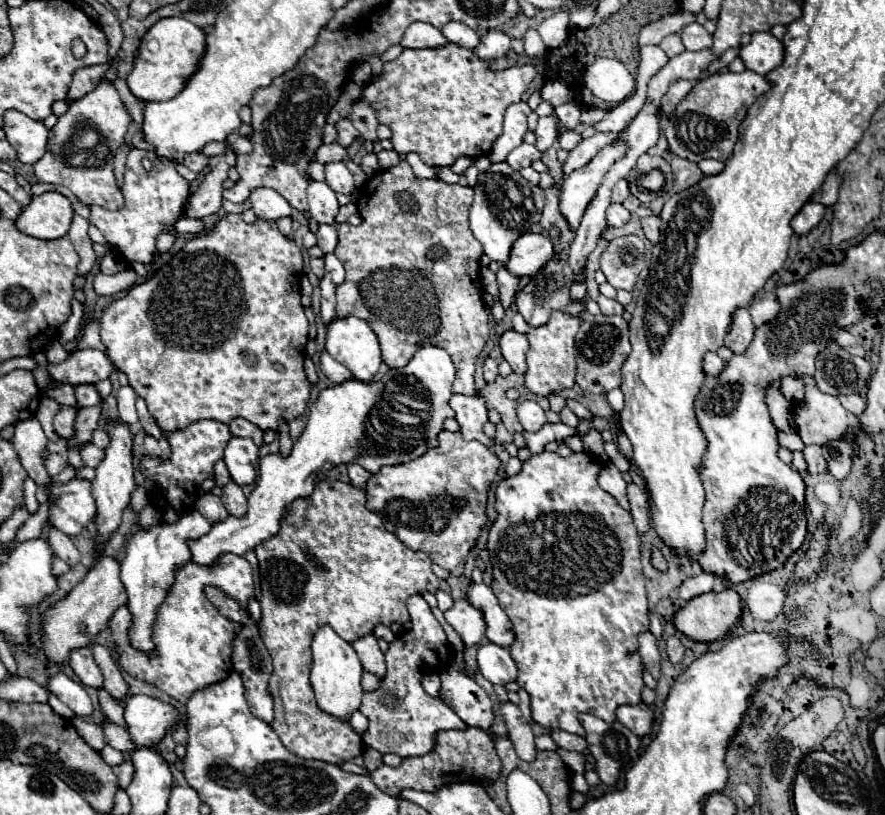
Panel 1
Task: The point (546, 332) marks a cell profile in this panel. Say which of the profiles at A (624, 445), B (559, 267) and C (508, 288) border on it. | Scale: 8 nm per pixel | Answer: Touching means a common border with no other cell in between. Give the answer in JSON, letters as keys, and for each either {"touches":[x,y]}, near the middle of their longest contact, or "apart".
{"A":"apart","B":{"touches":[550,316]},"C":"apart"}

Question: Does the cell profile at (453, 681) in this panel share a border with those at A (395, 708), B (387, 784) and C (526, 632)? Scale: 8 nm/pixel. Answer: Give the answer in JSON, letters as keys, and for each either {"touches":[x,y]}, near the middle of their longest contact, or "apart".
{"A":{"touches":[453,711]},"B":{"touches":[478,727]},"C":"apart"}

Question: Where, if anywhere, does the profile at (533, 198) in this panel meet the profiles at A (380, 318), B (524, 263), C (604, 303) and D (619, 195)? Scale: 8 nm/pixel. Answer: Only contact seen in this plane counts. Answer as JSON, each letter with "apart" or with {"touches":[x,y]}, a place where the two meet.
{"A":{"touches":[469,223]},"B":{"touches":[515,241]},"C":"apart","D":"apart"}

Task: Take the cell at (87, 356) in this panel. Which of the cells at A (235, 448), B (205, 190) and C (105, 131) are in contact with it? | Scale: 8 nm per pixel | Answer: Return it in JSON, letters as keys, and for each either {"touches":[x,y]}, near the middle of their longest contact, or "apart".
{"A":"apart","B":"apart","C":"apart"}

